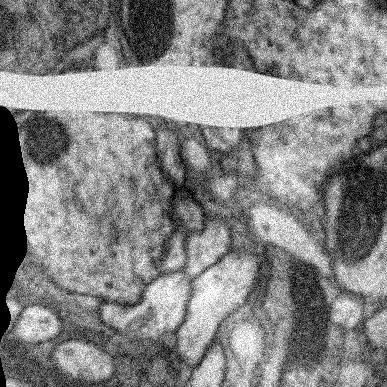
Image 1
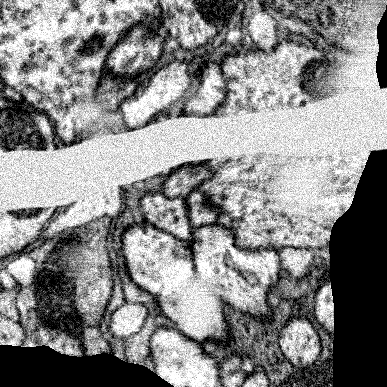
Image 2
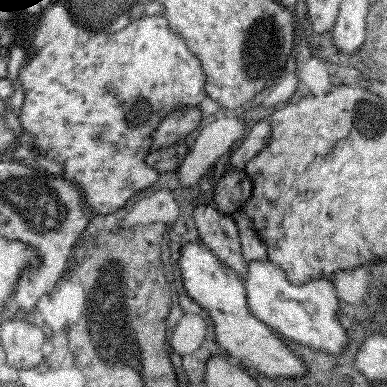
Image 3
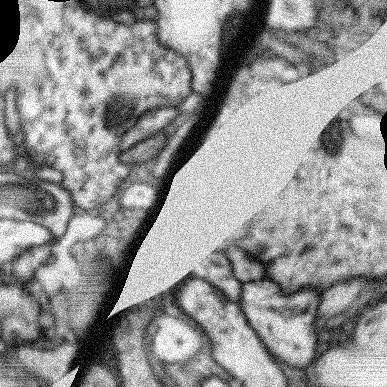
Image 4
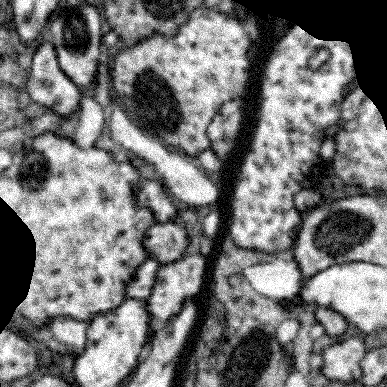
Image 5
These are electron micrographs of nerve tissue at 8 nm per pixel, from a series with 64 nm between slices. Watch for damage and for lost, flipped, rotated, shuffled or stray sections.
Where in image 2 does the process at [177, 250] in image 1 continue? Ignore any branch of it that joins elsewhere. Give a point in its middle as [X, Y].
[199, 216]

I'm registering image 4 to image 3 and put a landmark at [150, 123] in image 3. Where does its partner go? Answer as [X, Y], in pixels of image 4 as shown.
[127, 120]

